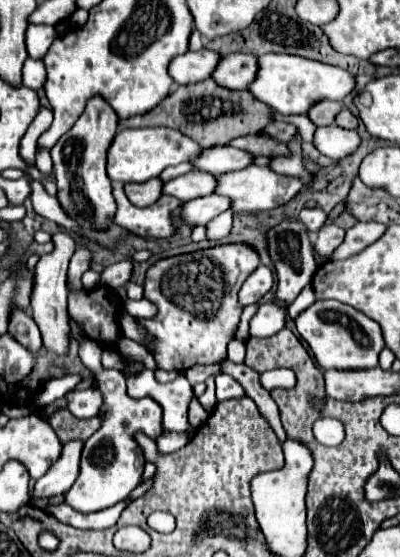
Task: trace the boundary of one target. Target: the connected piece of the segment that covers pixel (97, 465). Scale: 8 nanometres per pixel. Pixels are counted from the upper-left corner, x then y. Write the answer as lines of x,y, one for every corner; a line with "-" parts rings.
81,345
79,357
87,369
91,369
99,381
99,391
103,395
103,407
99,417
103,419
101,429
87,439
81,453
81,469
73,487
65,493
65,503
77,511
101,511
119,501
123,501
131,493
131,483
139,483
145,457
133,441
133,433
143,431
151,439
157,439
163,433
161,425
161,407
157,401
143,397
131,399
125,393
125,377
117,369
101,367
101,353
95,345

